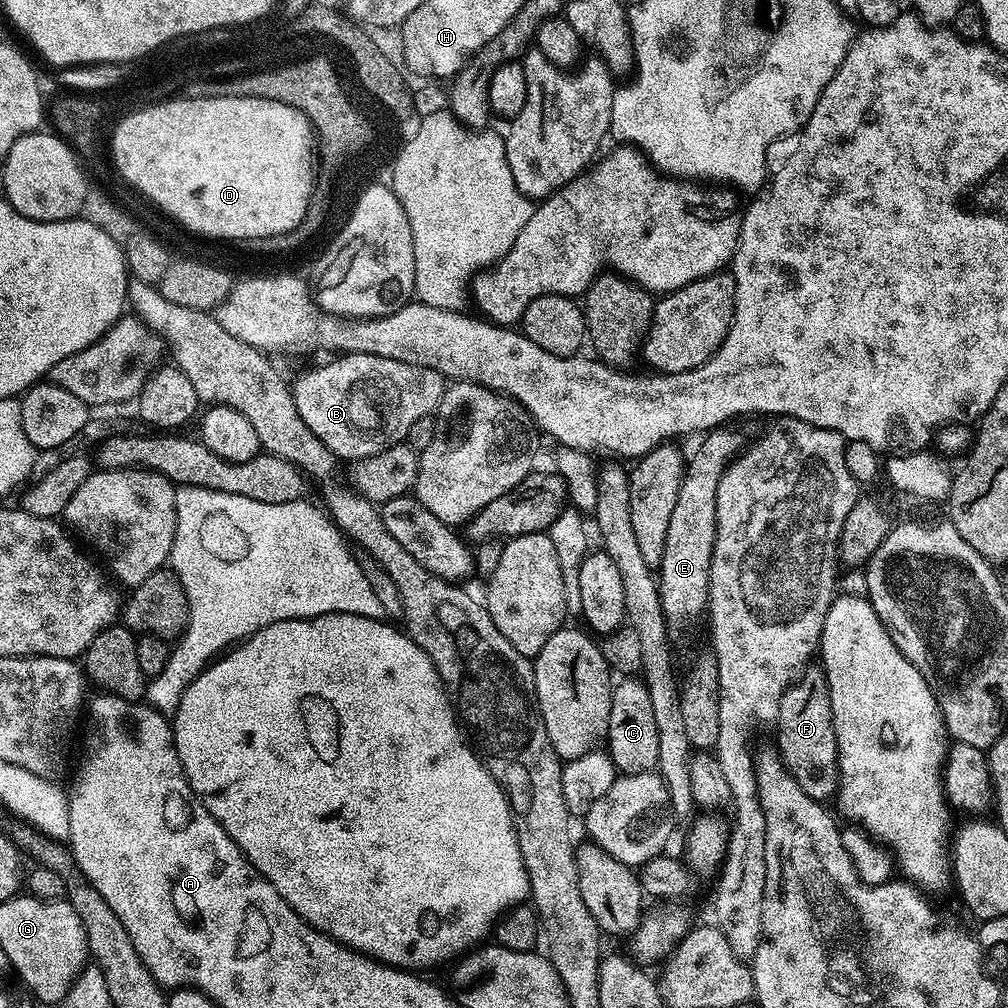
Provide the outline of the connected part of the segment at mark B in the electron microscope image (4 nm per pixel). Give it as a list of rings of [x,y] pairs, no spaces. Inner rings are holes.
[[[346,352],[337,355],[329,364],[312,368],[297,378],[291,385],[292,397],[302,422],[341,461],[359,462],[378,454],[395,444],[405,443],[410,426],[418,418],[432,416],[440,407],[446,391],[446,377],[438,370],[426,366],[410,366],[394,358],[378,358],[374,354]]]

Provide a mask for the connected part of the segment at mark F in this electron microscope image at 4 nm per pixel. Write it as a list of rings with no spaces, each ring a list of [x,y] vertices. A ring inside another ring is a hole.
[[[823,667],[805,668],[796,683],[788,688],[780,703],[780,718],[775,728],[775,747],[794,782],[814,800],[828,802],[831,796],[833,799],[840,787],[840,767],[836,761],[836,735],[832,725],[830,690]]]

